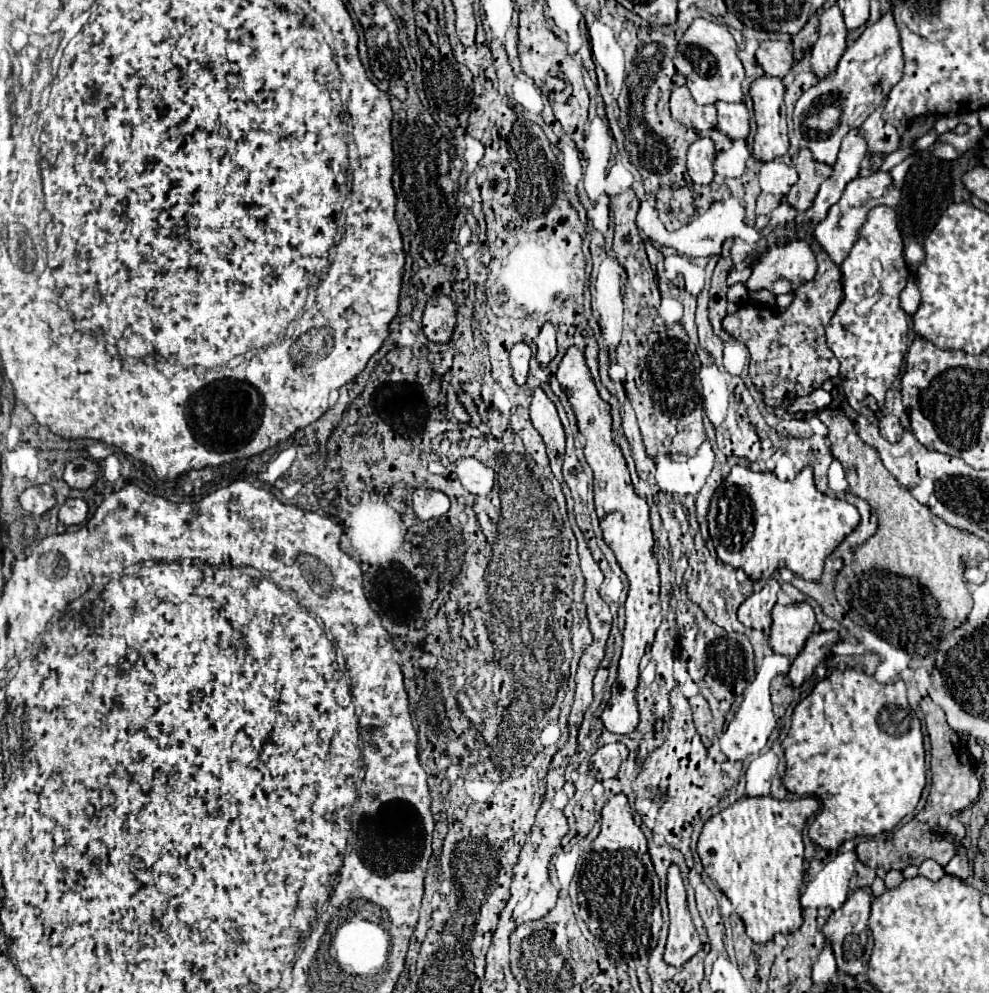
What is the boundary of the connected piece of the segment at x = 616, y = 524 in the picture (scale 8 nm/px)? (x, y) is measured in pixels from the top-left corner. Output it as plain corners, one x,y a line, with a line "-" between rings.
568,348
556,378
566,392
572,410
578,420
578,430
586,438
584,456
594,472
594,508
600,518
600,528
604,534
606,544
616,556
618,566
628,578
628,598
626,598
626,626
624,626
624,642
622,642
622,656
618,662
618,678
612,686
612,696
608,706
602,712
604,728
612,734
630,734
638,726
638,708
634,702
634,692
638,686
638,664
644,656
646,648
652,646
654,634
662,622
660,600
658,600
658,560
654,556
654,538
650,530
650,508
644,498
636,496
626,462
622,458
620,448
612,440
612,418
610,406
598,396
598,390
592,382
584,356
578,348

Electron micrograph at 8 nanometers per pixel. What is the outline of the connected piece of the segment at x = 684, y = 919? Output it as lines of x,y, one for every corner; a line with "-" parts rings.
670,866
667,872
666,895
670,910
670,932
664,950
664,962
682,966
700,950
700,936
690,920
686,890
678,866

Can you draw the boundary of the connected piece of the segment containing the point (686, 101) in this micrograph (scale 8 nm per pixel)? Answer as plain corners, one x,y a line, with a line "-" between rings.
674,86
672,88
670,112
680,124
684,124
688,128
694,128
694,130
716,128
716,108
714,108
714,104
706,104
706,106
696,104
686,86

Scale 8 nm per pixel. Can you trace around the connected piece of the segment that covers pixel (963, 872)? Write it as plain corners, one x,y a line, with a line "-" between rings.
960,848
960,854
952,858
952,862
948,864
948,874
958,876
960,880
966,880
971,875
970,864
966,858
966,848

